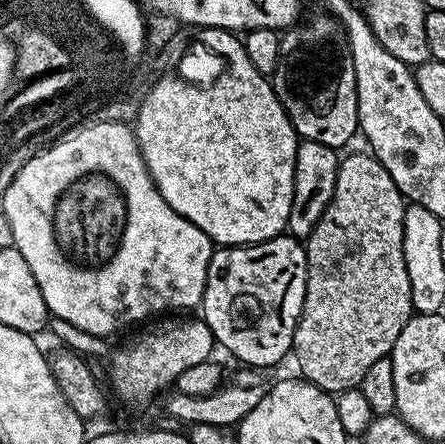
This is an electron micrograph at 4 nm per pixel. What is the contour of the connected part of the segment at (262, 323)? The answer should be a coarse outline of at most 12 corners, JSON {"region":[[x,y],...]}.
{"region":[[222,246],[200,316],[242,366],[291,355],[306,249]]}

